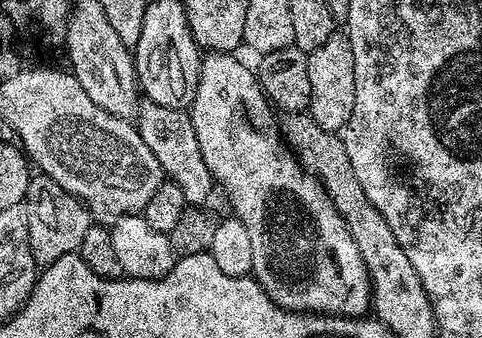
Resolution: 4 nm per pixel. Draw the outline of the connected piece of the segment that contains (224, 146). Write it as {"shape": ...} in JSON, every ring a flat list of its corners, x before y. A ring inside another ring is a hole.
{"shape":[[210,52,201,59,198,67,198,86,194,89,194,99,188,107,188,111,196,137,199,140,201,155,204,156,204,163,208,166,208,172,211,173,213,181,219,187,222,185,222,190,226,193,231,208,234,209,231,210,233,217,239,218,244,224,244,228,248,228,248,232,254,235,252,240,252,264,254,265,252,277,264,288,266,295,281,310,294,310,297,314,341,314,344,318,357,318,365,315,372,306,370,273,364,264,364,256,360,256,360,248,356,248,356,240,352,240,346,221,343,220,338,209,332,204,332,200,326,189,322,187,321,182,313,174,309,174,303,168,302,163,288,149,280,129,279,119,277,117,274,119,274,114,276,115,275,107,270,105,269,98,262,91,262,85,258,82,257,73,251,67,249,70,240,59,234,57,238,56,230,52],[289,206,299,206,310,218,282,218,282,210,288,209],[289,230,294,230,294,238,274,238,274,234,286,234]]}

